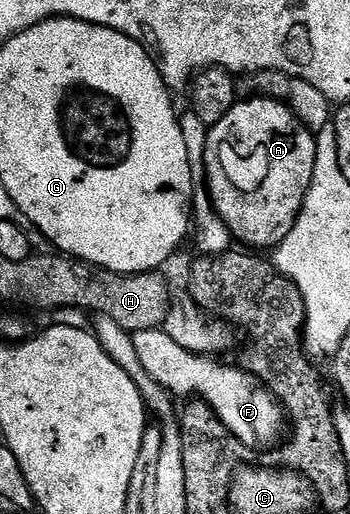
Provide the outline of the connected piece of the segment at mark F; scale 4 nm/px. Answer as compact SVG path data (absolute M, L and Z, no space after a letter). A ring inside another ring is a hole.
M162 328L140 330L132 334L136 354L144 370L160 382L171 397L201 398L218 416L218 421L231 437L234 436L246 448L270 448L278 440L284 428L284 412L267 388L259 385L258 379L241 366L225 368L218 358L201 356L168 338Z

